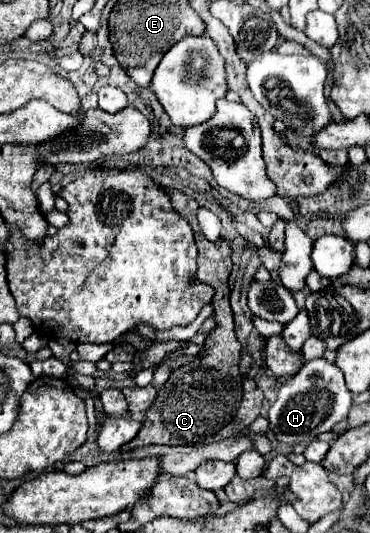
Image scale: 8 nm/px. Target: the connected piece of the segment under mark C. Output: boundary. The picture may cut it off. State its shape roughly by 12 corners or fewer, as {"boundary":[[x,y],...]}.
{"boundary":[[198,226],[196,278],[214,288],[216,326],[174,370],[136,438],[200,444],[242,402],[232,250]]}

